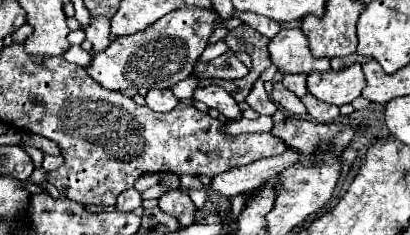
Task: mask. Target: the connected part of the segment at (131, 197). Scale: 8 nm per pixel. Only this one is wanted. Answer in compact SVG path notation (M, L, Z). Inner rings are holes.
M134 188L122 192L116 201L116 211L132 212L142 205L141 194Z

